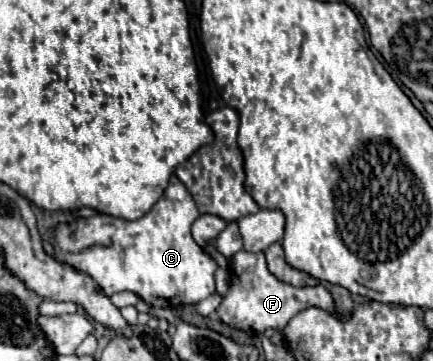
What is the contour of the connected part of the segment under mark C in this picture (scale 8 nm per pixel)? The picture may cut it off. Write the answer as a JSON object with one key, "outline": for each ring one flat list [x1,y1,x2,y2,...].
{"outline":[[171,175,169,185,153,209,137,221,111,215,79,217,55,227,55,257,73,269,87,273,107,295,131,291,153,307,193,305,215,293,213,273,217,263,193,241,191,225,199,217,185,185]]}

